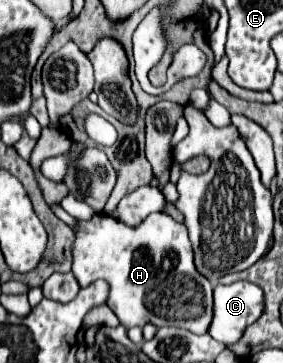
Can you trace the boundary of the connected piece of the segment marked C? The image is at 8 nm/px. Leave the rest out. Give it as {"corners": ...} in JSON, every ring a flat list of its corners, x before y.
{"corners":[[233,282,229,286,217,284,215,286,215,320,211,322,211,336,225,346,235,344,241,340,245,328,253,324,263,312,263,290,251,282]]}

